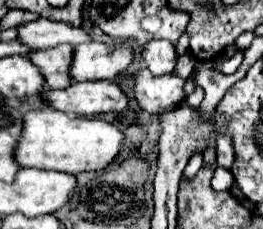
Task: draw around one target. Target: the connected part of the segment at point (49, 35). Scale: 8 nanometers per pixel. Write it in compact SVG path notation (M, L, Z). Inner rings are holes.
M39 18L35 22L19 26L19 40L29 48L53 48L59 44L75 46L91 42L91 34L79 26Z

